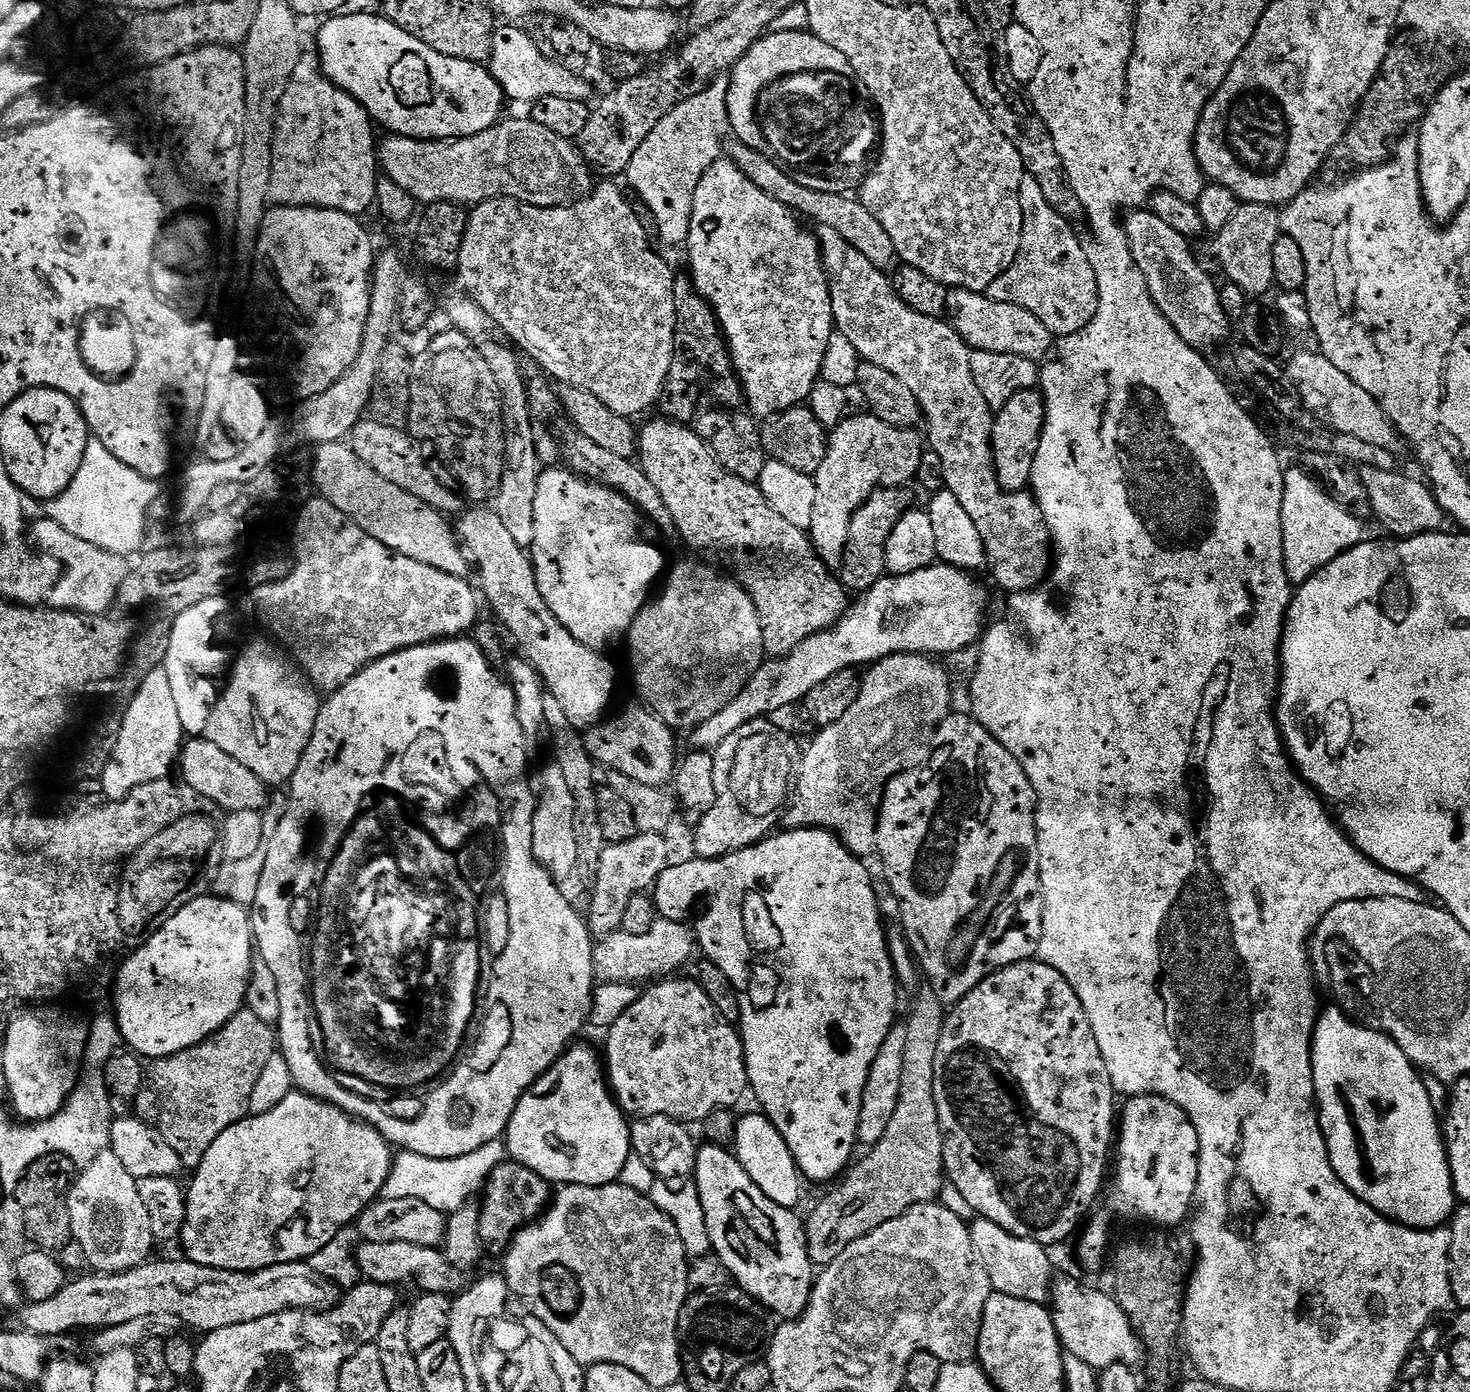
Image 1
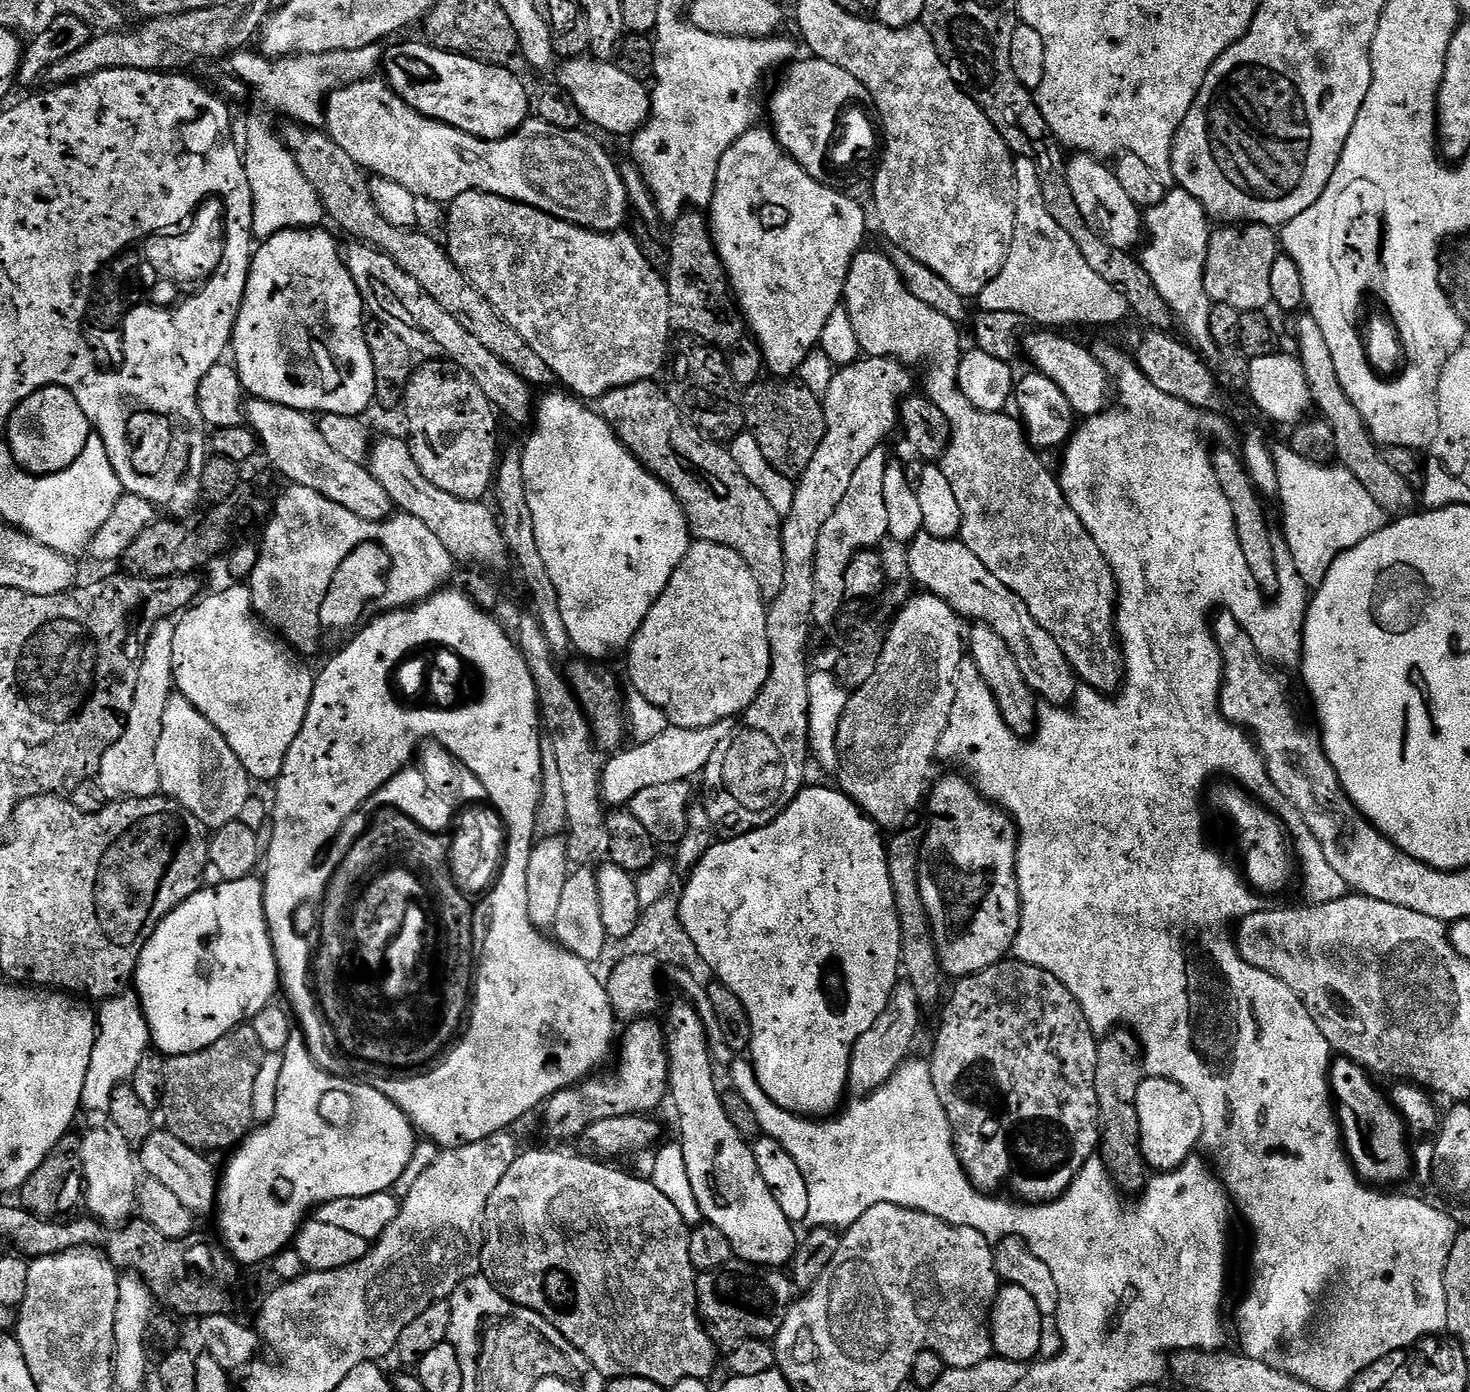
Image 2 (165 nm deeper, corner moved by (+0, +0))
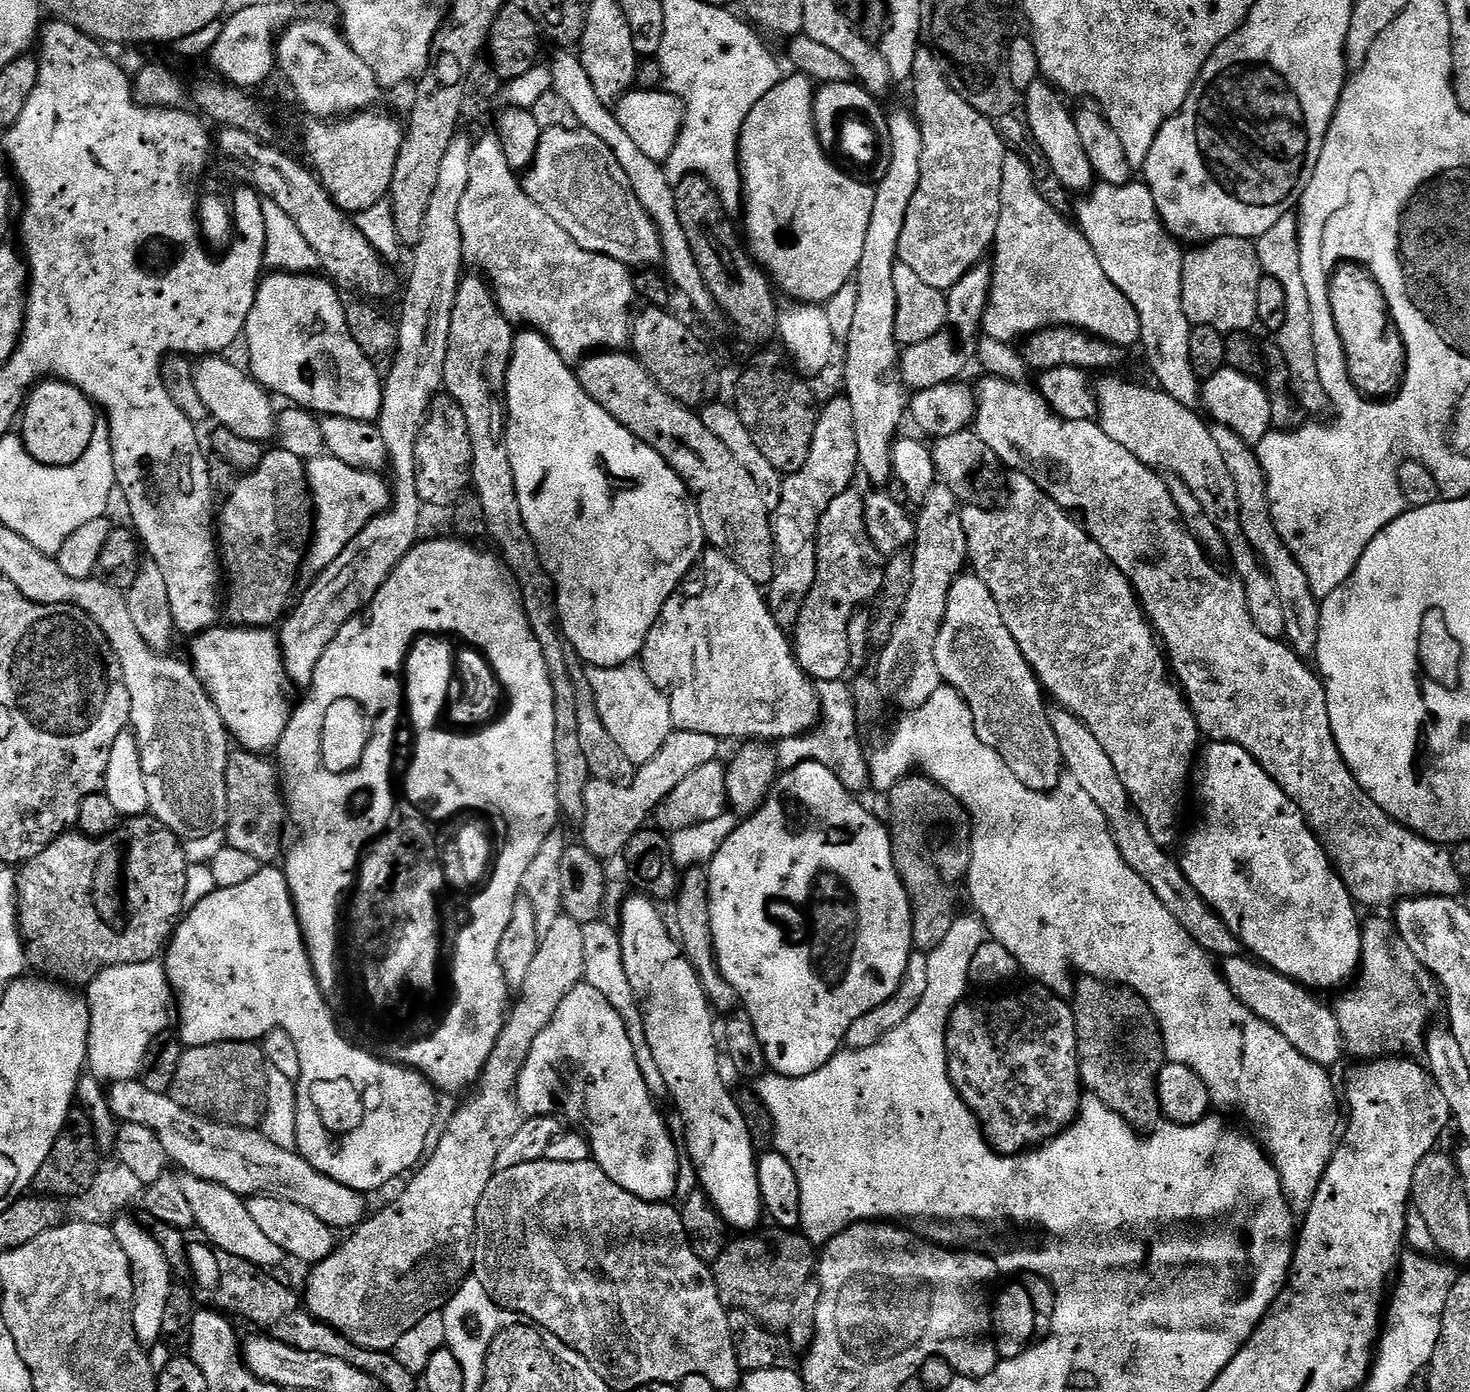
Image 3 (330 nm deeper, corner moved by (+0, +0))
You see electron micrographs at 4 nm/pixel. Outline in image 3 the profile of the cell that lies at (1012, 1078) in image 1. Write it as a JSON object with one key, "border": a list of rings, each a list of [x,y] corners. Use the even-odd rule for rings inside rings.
{"border":[[[1039,990],[1040,992],[1016,992],[1013,996],[1000,996],[997,1000],[980,1000],[977,1004],[961,1002],[950,1013],[944,1033],[944,1050],[948,1056],[948,1079],[956,1087],[956,1093],[962,1098],[962,1102],[972,1115],[976,1117],[976,1123],[987,1141],[989,1147],[1004,1156],[1015,1156],[1018,1152],[1027,1152],[1041,1144],[1059,1136],[1080,1111],[1082,1099],[1082,1085],[1080,1083],[1080,1067],[1076,1057],[1076,1027],[1074,1026],[1074,1014],[1072,1005],[1067,999],[1061,998],[1051,990]]]}

